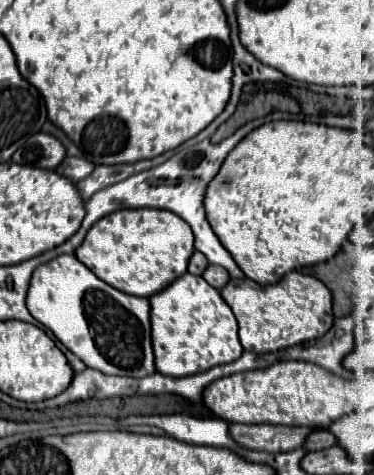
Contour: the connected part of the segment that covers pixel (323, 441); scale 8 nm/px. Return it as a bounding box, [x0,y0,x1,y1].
[303,430,337,452]

